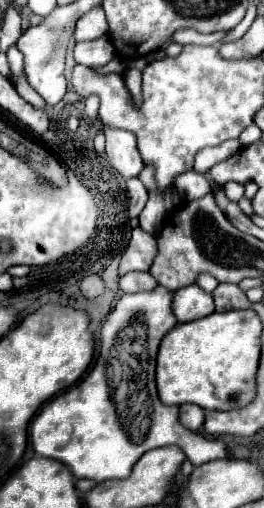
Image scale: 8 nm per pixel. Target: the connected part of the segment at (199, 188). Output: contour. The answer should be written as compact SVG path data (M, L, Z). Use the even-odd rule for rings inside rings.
M188 172L188 174L180 174L176 180L176 190L186 198L186 200L192 200L192 198L200 198L204 196L206 192L210 192L210 182L208 178L204 178L204 174L198 174L198 172Z

